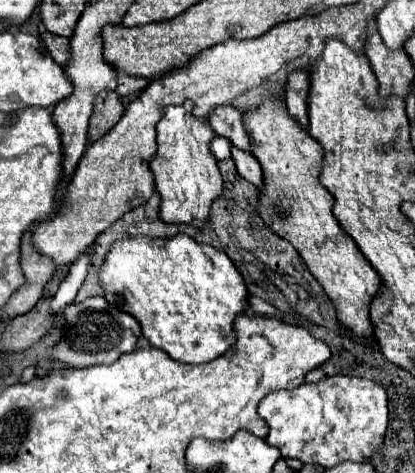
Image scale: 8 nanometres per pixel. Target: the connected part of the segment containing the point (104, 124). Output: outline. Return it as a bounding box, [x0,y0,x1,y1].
[88,91,124,143]

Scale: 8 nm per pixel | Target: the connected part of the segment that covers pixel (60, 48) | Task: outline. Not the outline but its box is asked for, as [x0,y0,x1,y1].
[42,31,70,65]

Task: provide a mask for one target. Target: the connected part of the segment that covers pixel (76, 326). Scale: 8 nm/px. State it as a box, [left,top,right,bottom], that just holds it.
[50,297,140,369]

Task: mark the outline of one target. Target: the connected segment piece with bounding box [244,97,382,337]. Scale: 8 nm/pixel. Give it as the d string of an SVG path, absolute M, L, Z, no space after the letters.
M268 97L266 101L260 103L260 107L246 111L244 113L244 129L248 131L252 139L252 149L250 153L258 159L262 173L264 173L264 185L260 187L260 203L258 203L258 215L266 223L270 231L280 235L282 239L290 241L298 251L304 263L308 265L310 273L316 275L318 283L326 289L328 297L336 305L340 323L348 327L354 335L370 335L372 333L372 323L370 323L370 301L378 293L382 281L378 273L372 269L372 265L366 261L366 257L360 253L356 247L354 239L342 231L338 221L332 215L332 205L334 197L322 189L318 183L320 175L320 163L322 163L322 147L316 143L316 139L288 113L284 99L280 97Z

